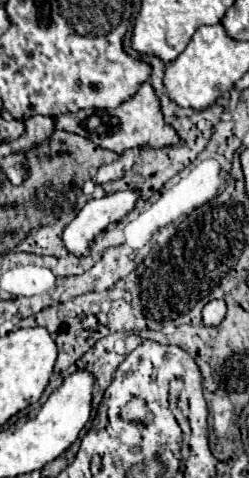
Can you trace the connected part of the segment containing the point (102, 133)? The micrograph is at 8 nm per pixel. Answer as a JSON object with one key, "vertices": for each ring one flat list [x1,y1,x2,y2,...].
{"vertices":[[144,82,130,102,124,102,114,110,78,110,74,114,60,114,56,118,56,128,90,138,92,142,98,142,98,146,118,154,128,148,166,148,182,144,178,132,164,122,160,100,150,82]]}

